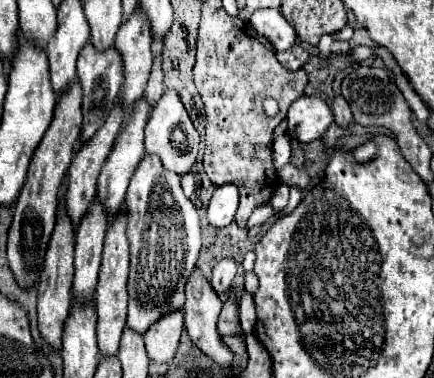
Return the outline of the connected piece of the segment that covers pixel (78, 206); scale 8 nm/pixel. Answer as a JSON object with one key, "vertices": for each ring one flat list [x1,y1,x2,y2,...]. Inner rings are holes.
{"vertices":[[116,104,116,108,110,114,110,120,106,120,106,126,102,126,102,130,98,130,98,134,76,152,76,156,74,156,72,164,70,164,70,170,68,170,68,192,66,192,66,198,64,198,64,208,66,208,66,214,68,214,70,222,72,222,74,232,78,232,78,228,82,224,82,218,88,214,90,204,94,204,96,182,98,182,100,170,102,170,102,166,104,166,112,146,114,146,114,140,116,140,116,136,120,132,120,126,122,126,122,110]]}

